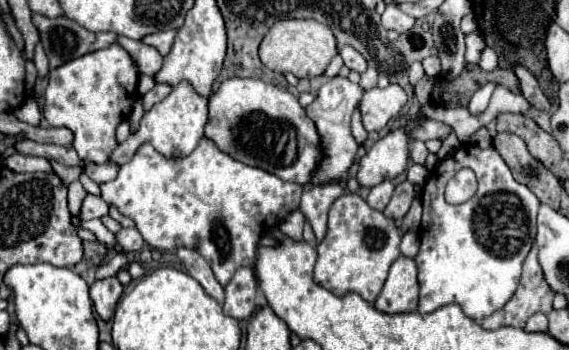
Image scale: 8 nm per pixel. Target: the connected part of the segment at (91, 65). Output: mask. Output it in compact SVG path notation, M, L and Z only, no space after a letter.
M110 45L106 49L82 55L78 59L68 61L66 65L60 65L58 69L50 71L50 81L44 91L44 99L46 99L44 117L52 127L66 127L72 131L72 135L74 135L72 147L78 153L78 157L84 161L86 175L98 185L112 181L118 175L120 167L114 165L114 161L110 161L110 153L118 147L116 127L124 119L128 119L128 115L132 113L132 105L136 101L134 99L136 97L136 83L138 83L138 67L120 45Z

